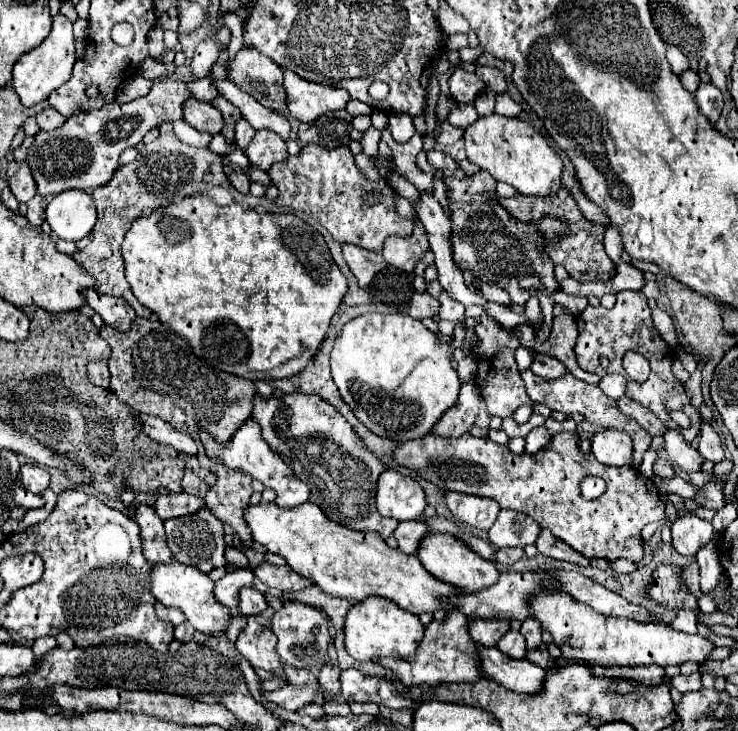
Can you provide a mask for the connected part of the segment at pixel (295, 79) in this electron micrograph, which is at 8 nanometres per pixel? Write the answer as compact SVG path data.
M281 65L283 71L283 87L287 93L287 109L289 115L301 123L313 123L327 111L343 109L349 101L347 91L337 87L325 87L319 83L311 83L287 67Z

